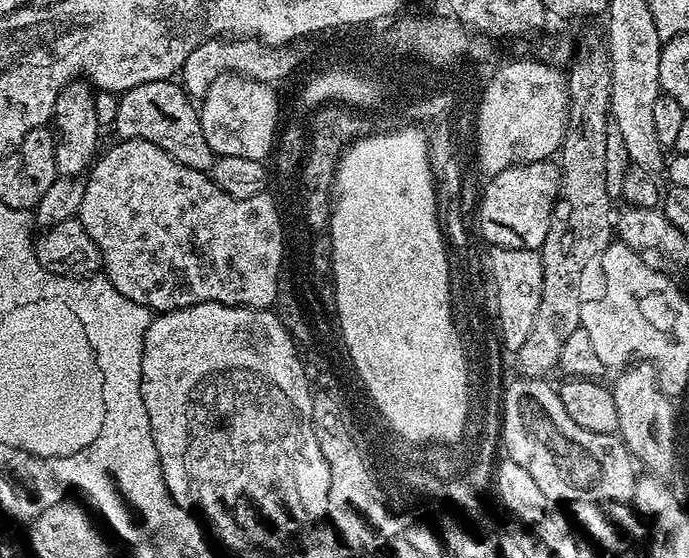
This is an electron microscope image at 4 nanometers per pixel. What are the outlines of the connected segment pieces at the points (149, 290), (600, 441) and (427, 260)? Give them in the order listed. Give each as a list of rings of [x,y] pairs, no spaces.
[[[120,140],[93,163],[86,176],[85,193],[78,219],[80,225],[94,238],[94,246],[100,251],[100,262],[103,275],[118,290],[118,294],[126,294],[134,302],[152,309],[153,313],[163,314],[173,312],[175,308],[189,308],[195,304],[214,302],[215,304],[233,304],[239,308],[271,309],[277,303],[276,293],[276,264],[280,264],[280,228],[276,228],[277,201],[271,200],[271,195],[255,196],[254,198],[230,198],[216,185],[211,175],[199,172],[190,166],[184,166],[149,140]]]
[[[519,379],[503,389],[502,448],[507,459],[518,462],[518,466],[527,470],[553,505],[571,506],[577,502],[628,504],[636,495],[638,464],[623,439],[616,434],[594,434],[594,430],[578,426],[578,422],[573,422],[570,414],[566,414],[559,391],[553,385],[551,388],[547,379]]]
[[[403,126],[397,127],[395,130],[397,132],[380,132],[377,136],[364,136],[361,140],[353,139],[340,153],[339,160],[336,163],[334,191],[331,193],[331,216],[326,231],[331,237],[332,279],[335,283],[337,316],[342,320],[343,326],[348,331],[348,345],[356,355],[356,365],[364,368],[364,380],[369,385],[370,397],[373,398],[375,411],[378,410],[384,415],[385,422],[404,439],[404,442],[412,442],[416,438],[456,440],[456,436],[460,436],[460,424],[464,424],[464,360],[460,360],[460,344],[454,342],[452,320],[446,319],[446,303],[450,301],[450,296],[454,293],[450,285],[444,280],[444,257],[449,254],[450,248],[446,243],[445,232],[437,216],[436,182],[432,174],[431,162],[425,155],[424,139],[420,133],[407,131]]]

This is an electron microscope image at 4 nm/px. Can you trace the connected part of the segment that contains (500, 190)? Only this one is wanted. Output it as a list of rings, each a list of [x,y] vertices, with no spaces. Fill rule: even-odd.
[[[541,159],[527,164],[516,164],[502,170],[487,181],[484,193],[480,196],[480,232],[489,245],[498,248],[525,248],[535,252],[546,242],[546,230],[550,230],[550,214],[560,194],[560,169],[555,163]]]

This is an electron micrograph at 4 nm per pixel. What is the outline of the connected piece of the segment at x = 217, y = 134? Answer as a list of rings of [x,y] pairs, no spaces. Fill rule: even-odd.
[[[240,74],[222,75],[210,85],[198,111],[206,142],[210,142],[210,150],[214,150],[217,157],[267,161],[273,155],[281,124],[280,100],[272,88],[275,87]]]

